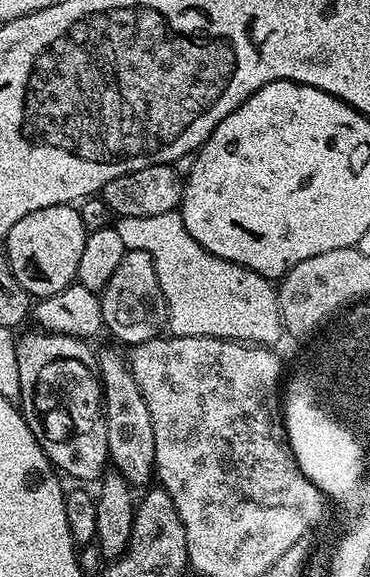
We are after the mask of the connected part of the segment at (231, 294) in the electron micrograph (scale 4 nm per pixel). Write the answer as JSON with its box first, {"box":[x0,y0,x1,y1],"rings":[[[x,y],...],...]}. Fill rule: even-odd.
{"box":[114,210,285,348],"rings":[[[176,210],[162,216],[117,217],[114,229],[125,250],[150,252],[168,305],[167,329],[175,337],[228,338],[231,342],[272,348],[277,345],[280,334],[285,333],[277,287],[250,268],[206,252],[206,248],[186,232],[186,224]]]}

